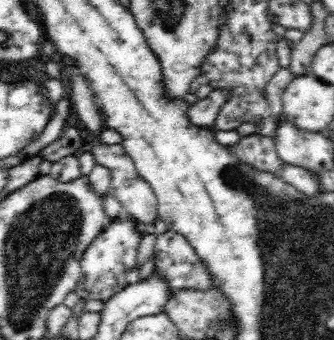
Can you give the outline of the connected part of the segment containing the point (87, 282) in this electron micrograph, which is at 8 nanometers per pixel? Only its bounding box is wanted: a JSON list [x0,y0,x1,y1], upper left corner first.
[75,213,143,300]

